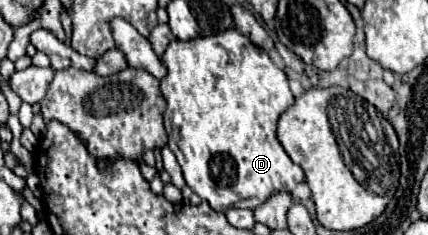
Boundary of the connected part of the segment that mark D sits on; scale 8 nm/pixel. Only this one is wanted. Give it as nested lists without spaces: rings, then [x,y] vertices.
[[[228,28],[226,32],[186,42],[172,40],[162,54],[162,64],[168,70],[160,80],[167,104],[163,122],[170,140],[168,148],[180,164],[186,184],[214,210],[226,212],[240,200],[252,196],[256,202],[264,202],[272,192],[292,192],[294,186],[304,180],[304,170],[288,158],[276,138],[276,122],[294,102],[288,78],[248,36],[236,28]]]

